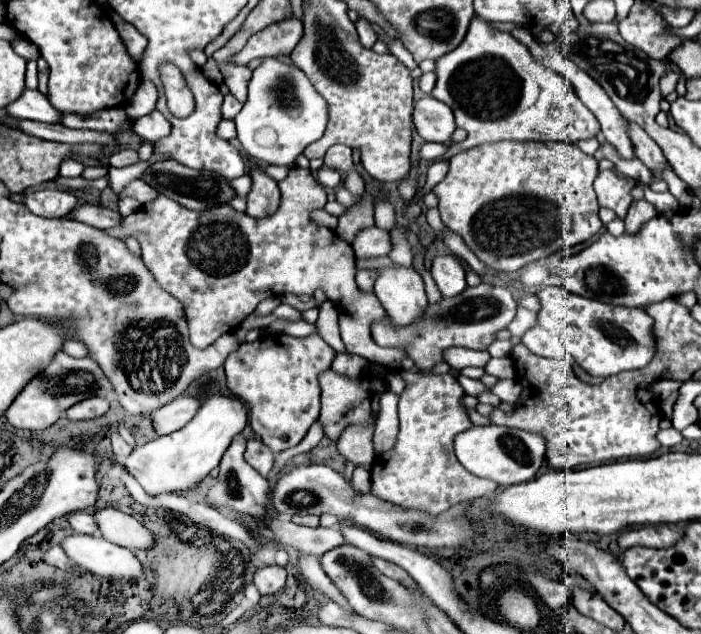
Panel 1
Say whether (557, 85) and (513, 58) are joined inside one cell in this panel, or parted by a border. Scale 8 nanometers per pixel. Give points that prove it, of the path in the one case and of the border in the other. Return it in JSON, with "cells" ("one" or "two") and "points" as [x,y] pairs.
{"cells":"one","points":[[533,70]]}

